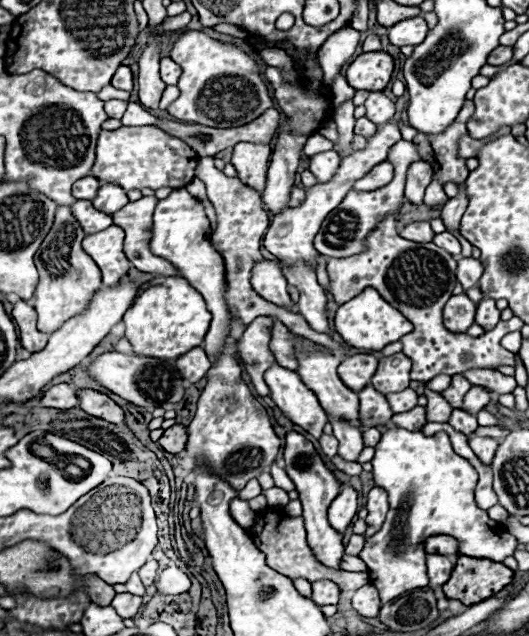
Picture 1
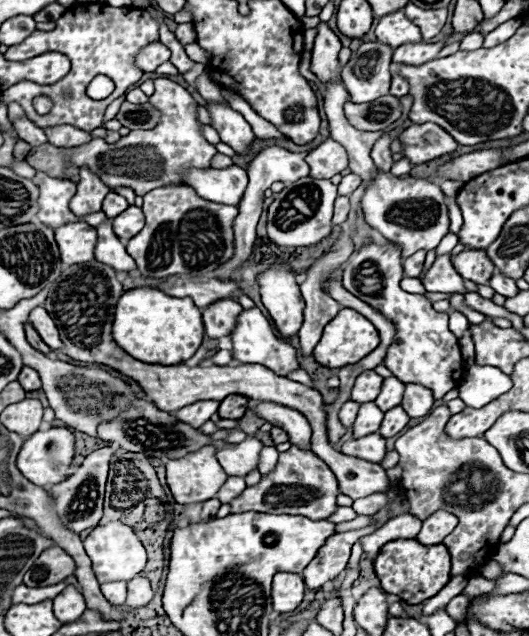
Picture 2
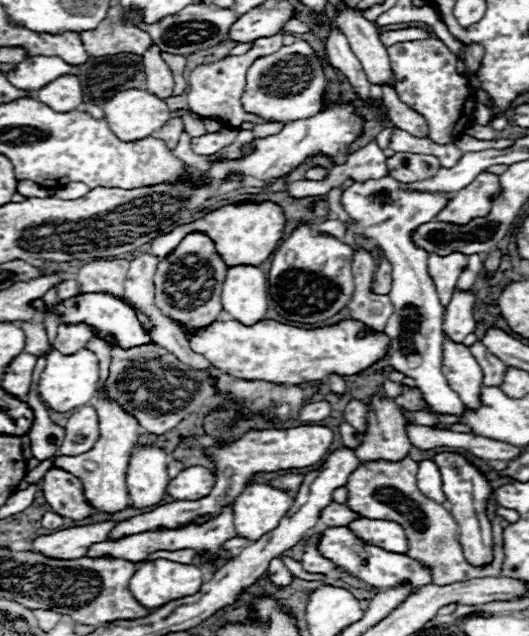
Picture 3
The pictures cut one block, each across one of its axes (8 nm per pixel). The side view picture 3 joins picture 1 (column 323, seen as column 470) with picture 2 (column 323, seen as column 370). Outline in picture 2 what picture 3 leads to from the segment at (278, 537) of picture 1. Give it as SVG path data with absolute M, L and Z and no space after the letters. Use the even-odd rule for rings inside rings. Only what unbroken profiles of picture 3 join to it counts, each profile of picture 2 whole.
M292 446L288 452L282 452L276 464L276 470L256 486L246 488L234 502L230 502L230 512L268 512L268 514L292 514L306 516L314 520L328 518L336 508L336 496L340 494L338 482L330 468L312 452L302 450L300 446Z

